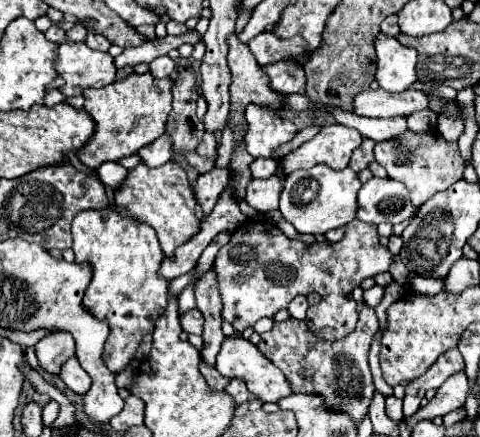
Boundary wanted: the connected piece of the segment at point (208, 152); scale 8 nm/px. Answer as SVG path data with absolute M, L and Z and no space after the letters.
M205 133L205 137L203 137L203 141L201 141L201 145L197 147L197 153L201 155L201 157L209 157L209 159L215 159L215 147L217 147L217 141L215 141L215 137L211 135L211 133Z

